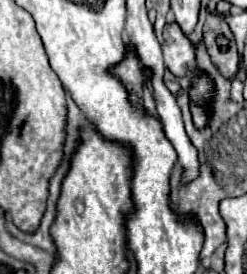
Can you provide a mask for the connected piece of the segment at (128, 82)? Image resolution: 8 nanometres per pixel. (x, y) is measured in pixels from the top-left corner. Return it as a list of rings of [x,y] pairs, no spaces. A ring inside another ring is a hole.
[[[128,53],[126,59],[118,67],[114,67],[114,73],[128,87],[128,91],[132,93],[132,99],[136,101],[136,95],[142,91],[142,83],[144,83],[144,73],[138,63],[138,57],[134,53]]]

